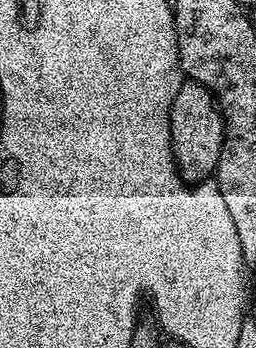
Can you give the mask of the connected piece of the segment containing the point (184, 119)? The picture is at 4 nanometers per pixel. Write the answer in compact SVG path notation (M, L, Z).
M190 79L180 85L178 98L170 106L170 138L176 169L184 183L195 186L215 173L224 145L224 115L206 86Z

